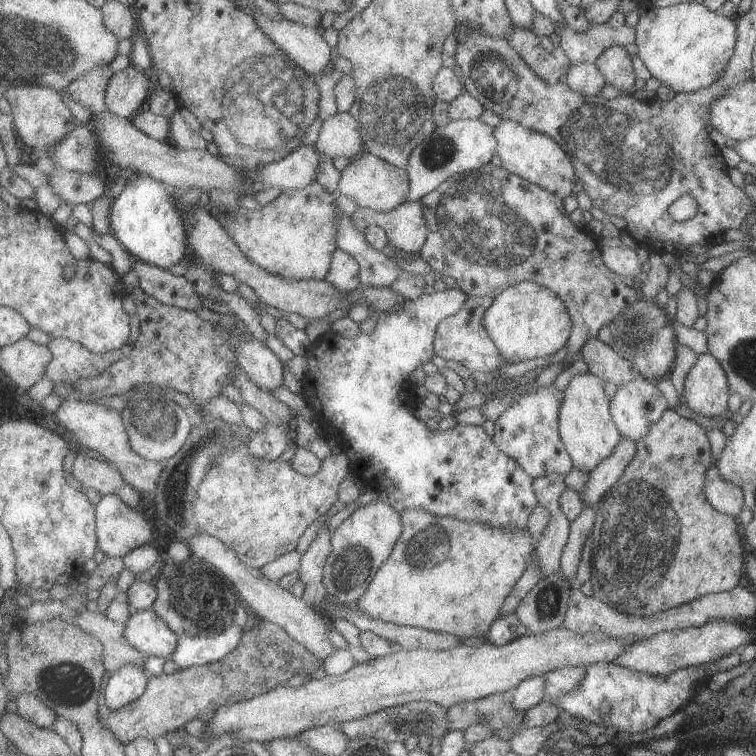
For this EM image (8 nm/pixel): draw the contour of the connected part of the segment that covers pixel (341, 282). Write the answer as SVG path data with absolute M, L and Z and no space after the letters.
M342 247L336 249L333 254L333 269L327 278L340 290L352 292L362 285L360 261Z

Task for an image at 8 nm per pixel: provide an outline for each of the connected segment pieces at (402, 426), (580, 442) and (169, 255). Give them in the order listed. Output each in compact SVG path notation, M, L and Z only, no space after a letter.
M456 288L445 292L436 292L431 295L424 295L417 299L408 299L405 305L398 313L377 315L378 325L372 335L360 334L352 339L345 339L336 331L328 332L319 345L311 348L309 356L310 369L303 380L304 395L310 401L310 404L318 412L321 422L325 425L329 435L340 439L345 451L350 455L352 470L357 473L361 479L371 484L372 487L378 487L380 492L387 494L387 498L394 508L402 513L410 509L426 509L439 517L452 517L461 521L468 521L486 525L493 529L506 529L515 531L516 529L527 530L528 519L532 514L534 507L539 503L536 493L533 489L533 478L526 474L526 471L510 455L497 446L482 425L456 424L447 431L432 430L427 422L418 420L416 408L418 404L418 390L410 381L410 374L418 368L422 368L426 362L430 362L437 354L435 342L437 341L438 331L442 322L456 314L467 299L464 291L458 291Z
M590 370L579 373L572 377L563 391L559 410L559 433L562 442L572 457L572 466L590 472L612 454L623 436L614 424L605 382L598 375L592 374Z
M137 175L132 177L126 190L115 200L112 211L114 233L136 258L163 269L174 268L188 256L190 248L185 219L175 205L170 186L152 175Z

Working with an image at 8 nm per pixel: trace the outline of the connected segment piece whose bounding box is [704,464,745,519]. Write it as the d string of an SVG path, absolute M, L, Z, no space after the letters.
M714 464L706 471L704 492L708 502L719 513L726 513L738 519L745 508L743 490L726 480Z

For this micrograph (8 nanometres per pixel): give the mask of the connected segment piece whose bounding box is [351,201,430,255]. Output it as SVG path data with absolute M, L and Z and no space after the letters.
M408 201L390 212L359 207L351 217L362 232L372 225L385 228L394 246L413 255L422 252L429 237L429 220L422 201Z

